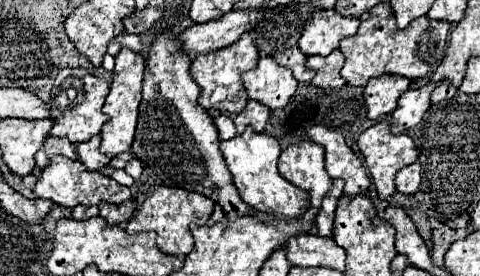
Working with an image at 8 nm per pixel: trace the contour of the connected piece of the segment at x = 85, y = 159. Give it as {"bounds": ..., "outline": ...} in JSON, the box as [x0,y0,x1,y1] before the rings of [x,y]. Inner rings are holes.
{"bounds":[76,136,110,170],"outline":[[[94,136],[82,144],[76,144],[80,162],[88,168],[88,170],[98,170],[102,166],[106,166],[110,162],[110,158],[106,158],[106,154],[100,152],[100,136]]]}

